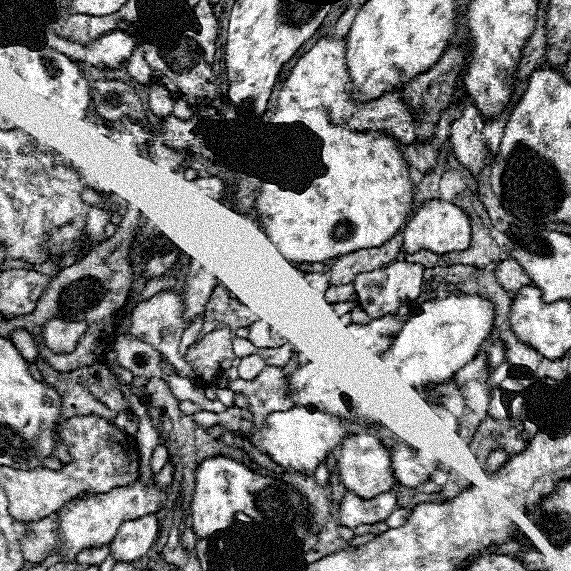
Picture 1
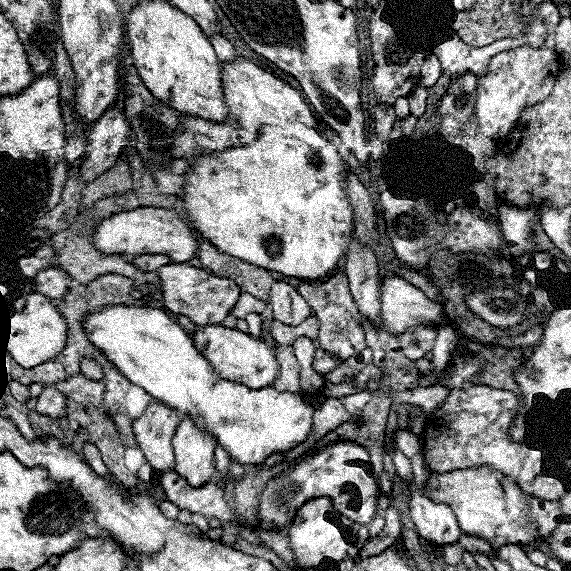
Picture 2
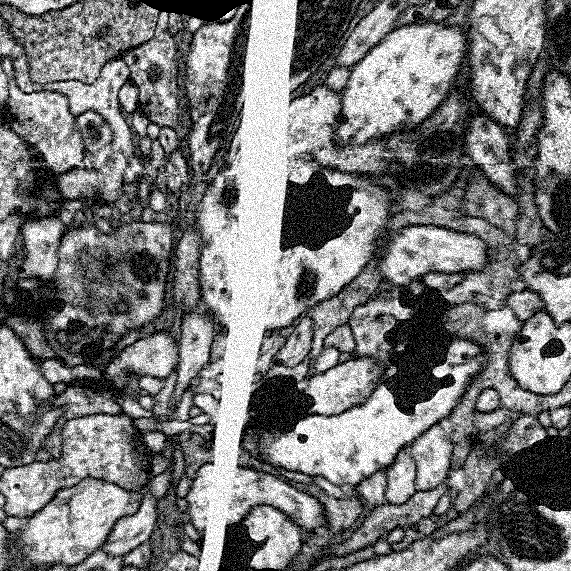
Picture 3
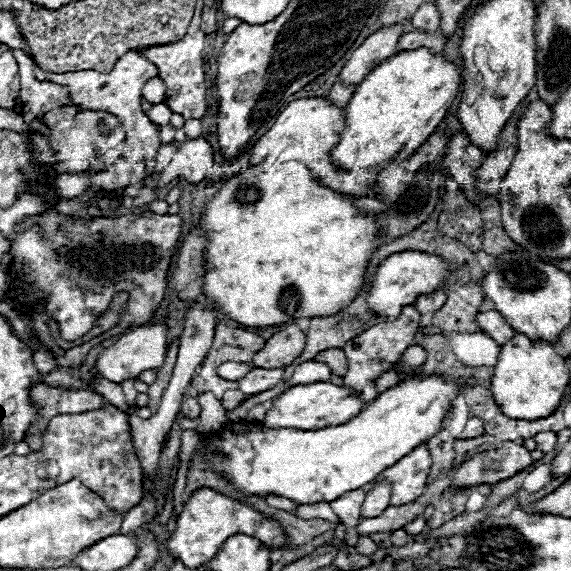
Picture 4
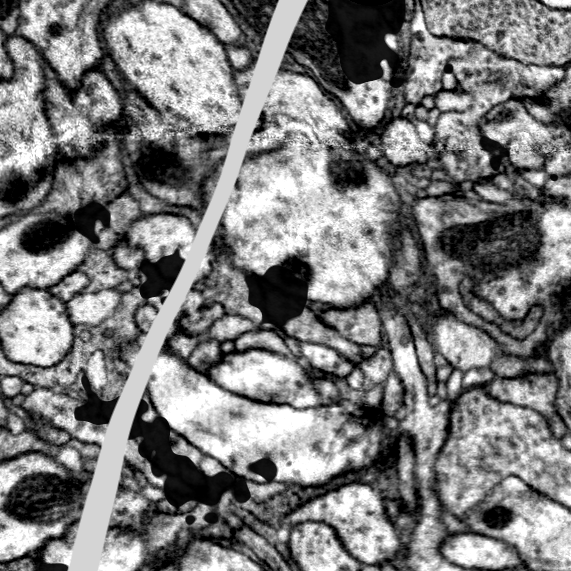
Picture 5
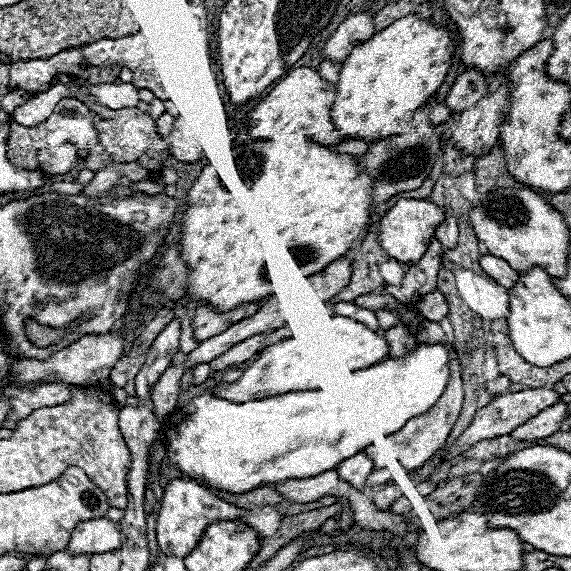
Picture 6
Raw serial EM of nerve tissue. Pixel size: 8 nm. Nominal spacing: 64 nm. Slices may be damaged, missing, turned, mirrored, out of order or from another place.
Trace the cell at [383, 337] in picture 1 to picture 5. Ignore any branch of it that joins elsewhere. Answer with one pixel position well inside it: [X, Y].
[260, 375]

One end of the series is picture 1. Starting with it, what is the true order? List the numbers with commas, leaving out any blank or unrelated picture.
1, 2, 3, 4, 5, 6

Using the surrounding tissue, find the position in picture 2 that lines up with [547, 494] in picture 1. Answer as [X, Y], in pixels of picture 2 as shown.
[44, 481]

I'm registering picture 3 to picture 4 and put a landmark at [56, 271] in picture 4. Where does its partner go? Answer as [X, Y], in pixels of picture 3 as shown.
[53, 277]

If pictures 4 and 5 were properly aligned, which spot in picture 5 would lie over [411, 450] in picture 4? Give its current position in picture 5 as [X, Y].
[154, 411]

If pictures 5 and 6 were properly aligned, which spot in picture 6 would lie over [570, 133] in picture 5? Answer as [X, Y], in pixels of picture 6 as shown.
[8, 129]

